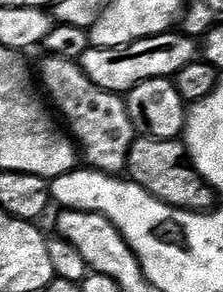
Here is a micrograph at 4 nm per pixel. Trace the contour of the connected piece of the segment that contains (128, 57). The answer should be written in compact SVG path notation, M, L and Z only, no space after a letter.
M172 30L159 37L135 41L126 47L103 49L90 45L79 62L83 73L87 73L87 77L91 77L95 85L99 85L99 89L128 93L132 87L148 79L168 79L177 75L179 69L183 69L183 65L191 65L198 55L198 40Z

